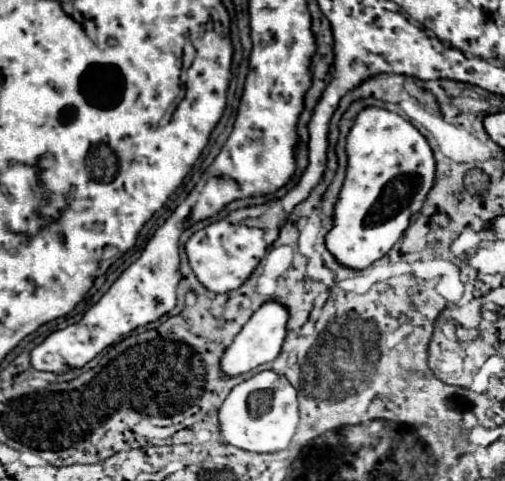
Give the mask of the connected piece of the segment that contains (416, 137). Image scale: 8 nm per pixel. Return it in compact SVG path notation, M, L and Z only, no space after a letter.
M364 108L350 134L348 134L348 172L344 186L340 190L340 198L336 202L336 222L334 228L326 234L326 248L334 254L334 258L354 270L364 270L378 258L382 258L404 234L410 224L410 216L416 214L428 192L434 186L436 178L436 160L428 140L402 116L388 112L384 108Z

